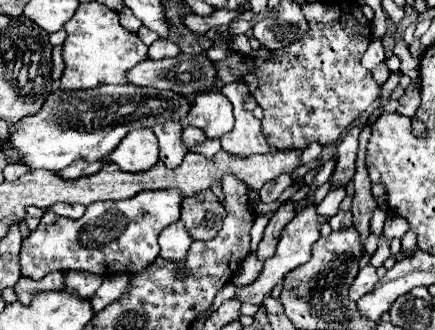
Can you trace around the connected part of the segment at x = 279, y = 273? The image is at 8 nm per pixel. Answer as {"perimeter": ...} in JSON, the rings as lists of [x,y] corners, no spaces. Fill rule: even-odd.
{"perimeter":[[[309,206],[309,208],[299,210],[297,216],[295,216],[295,218],[293,218],[293,220],[281,230],[281,238],[279,238],[277,250],[275,250],[275,254],[273,254],[269,260],[265,260],[259,278],[257,278],[253,284],[247,284],[247,286],[243,286],[241,290],[237,290],[235,298],[241,300],[241,302],[261,304],[263,298],[273,290],[273,286],[275,286],[277,282],[281,282],[281,280],[285,278],[287,272],[291,272],[293,268],[301,266],[301,264],[305,264],[305,262],[309,260],[309,256],[311,256],[311,246],[317,242],[317,238],[319,238],[319,230],[321,230],[321,224],[325,224],[325,222],[327,222],[327,218],[319,216],[319,214],[315,212],[315,206]]]}

